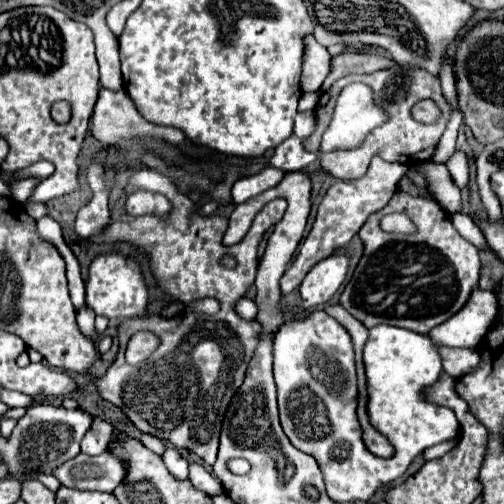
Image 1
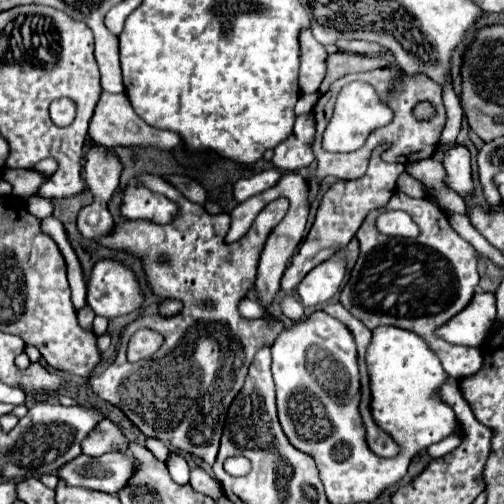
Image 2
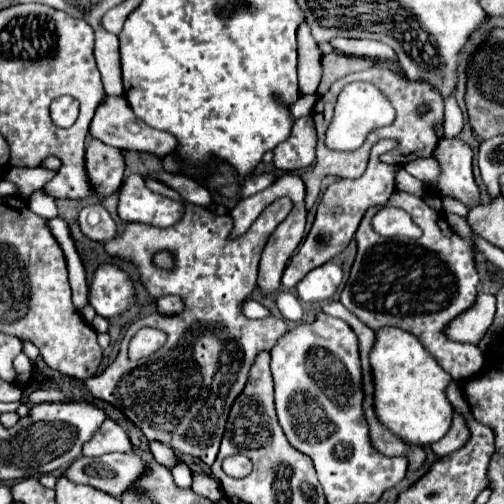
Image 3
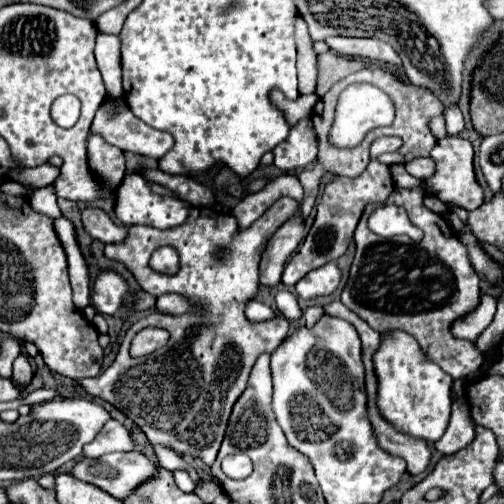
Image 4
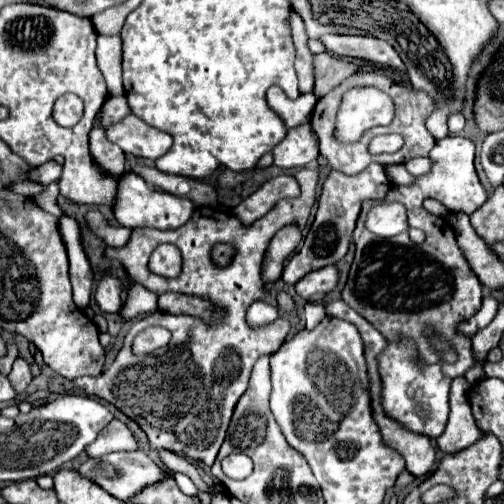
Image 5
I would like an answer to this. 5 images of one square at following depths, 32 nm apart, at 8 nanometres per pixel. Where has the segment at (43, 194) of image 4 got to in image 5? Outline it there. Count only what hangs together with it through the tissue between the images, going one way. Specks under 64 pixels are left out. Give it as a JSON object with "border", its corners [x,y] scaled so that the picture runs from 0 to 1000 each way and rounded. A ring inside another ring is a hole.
{"border":[[[107,361],[95,373],[87,373],[79,385],[71,385],[63,397],[67,397],[67,405],[79,417],[87,417],[87,421],[95,421],[95,425],[103,425],[111,433],[119,433],[123,429],[123,417],[119,417],[111,393],[115,393],[115,377],[111,377],[111,361]]]}

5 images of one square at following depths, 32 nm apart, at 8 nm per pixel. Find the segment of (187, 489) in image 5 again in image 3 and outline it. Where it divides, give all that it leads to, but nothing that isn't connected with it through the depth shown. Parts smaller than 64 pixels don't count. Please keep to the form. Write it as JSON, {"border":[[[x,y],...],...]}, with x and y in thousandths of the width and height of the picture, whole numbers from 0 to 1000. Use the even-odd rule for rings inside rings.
{"border":[[[353,913],[353,917],[349,917],[341,929],[337,929],[337,937],[341,937],[341,944],[345,944],[345,956],[349,956],[353,964],[377,964],[377,960],[381,960],[377,929],[369,925],[369,917]]]}

